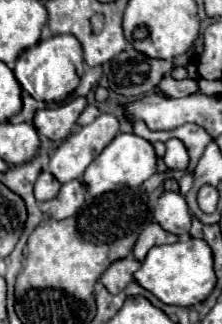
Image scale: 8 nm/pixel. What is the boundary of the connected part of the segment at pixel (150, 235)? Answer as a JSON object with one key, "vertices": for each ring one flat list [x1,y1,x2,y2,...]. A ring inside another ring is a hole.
{"vertices":[[151,223,147,225,147,229,143,229,143,233,139,235,135,247,133,247,133,257,137,261,143,261,147,251,155,245,165,245,165,243,175,243,177,241,177,235,173,233,167,233,165,229,161,229,157,223]]}

